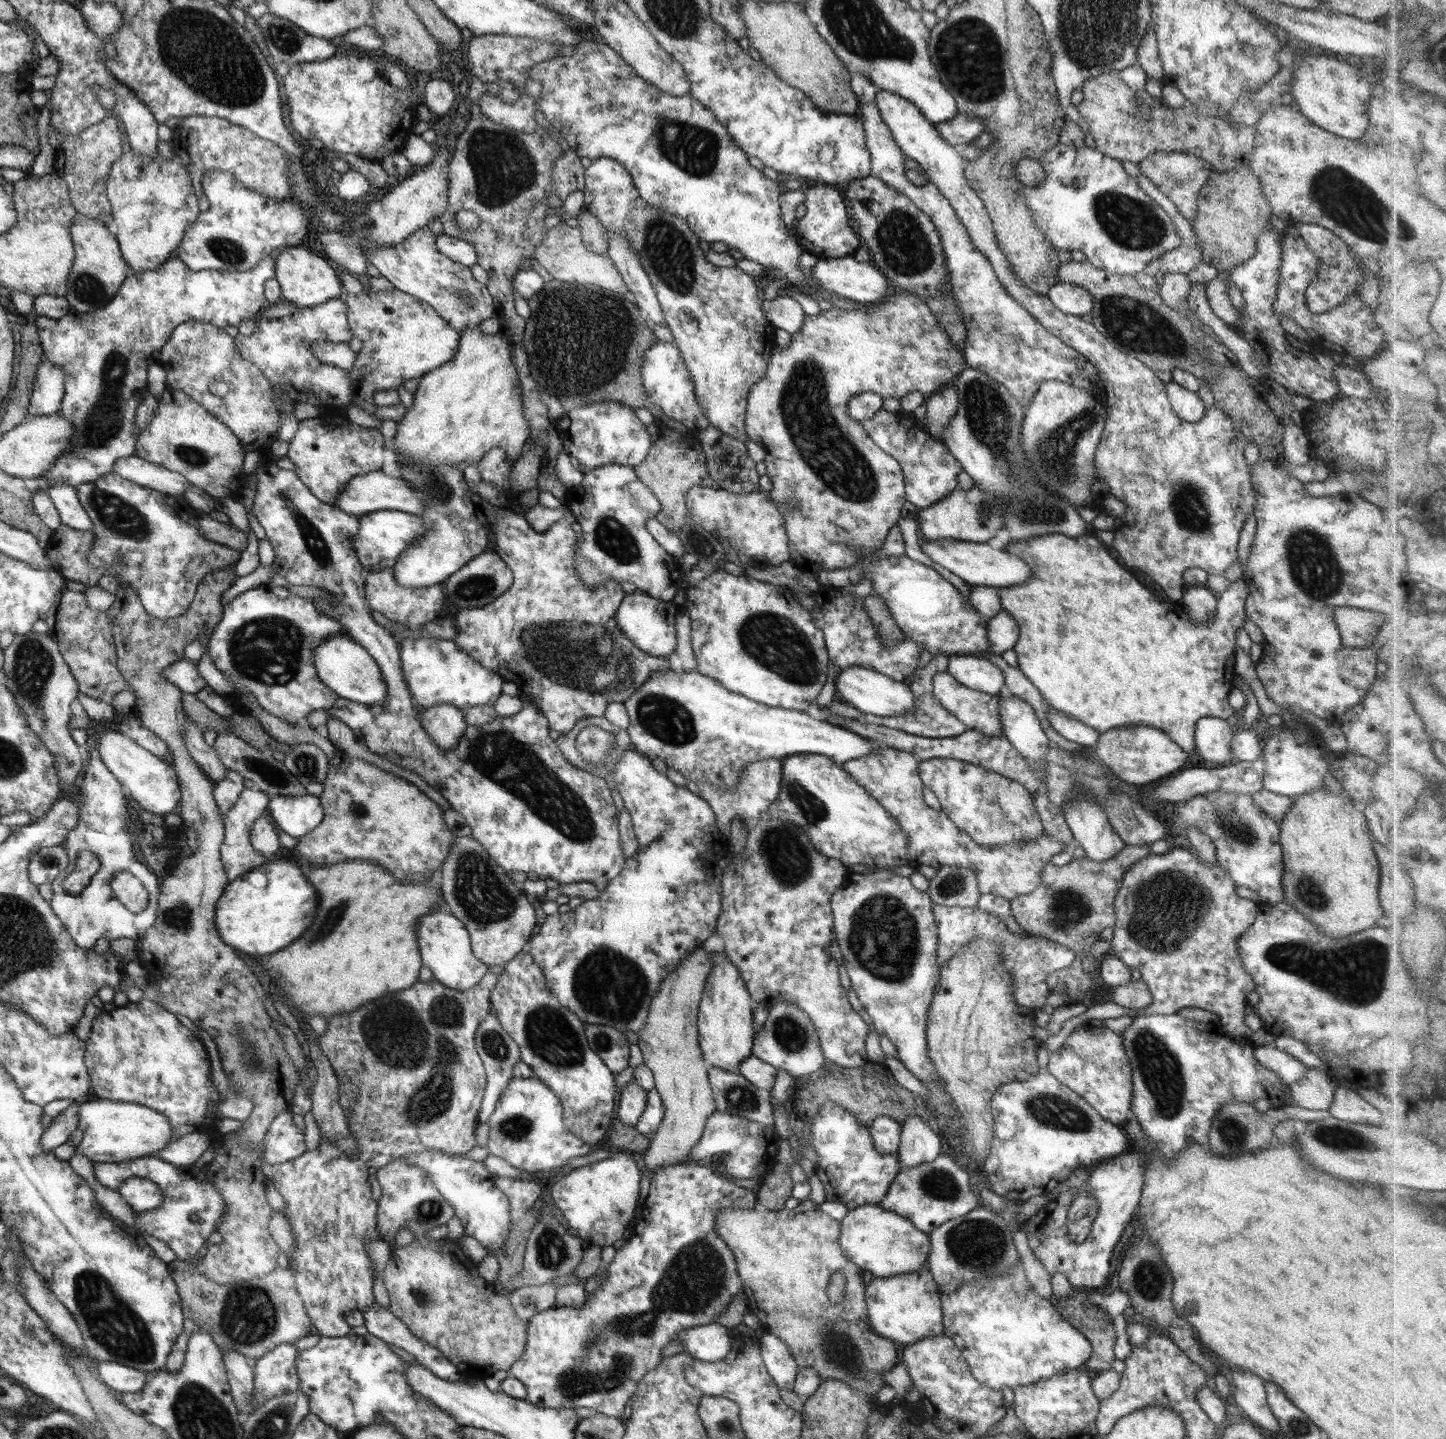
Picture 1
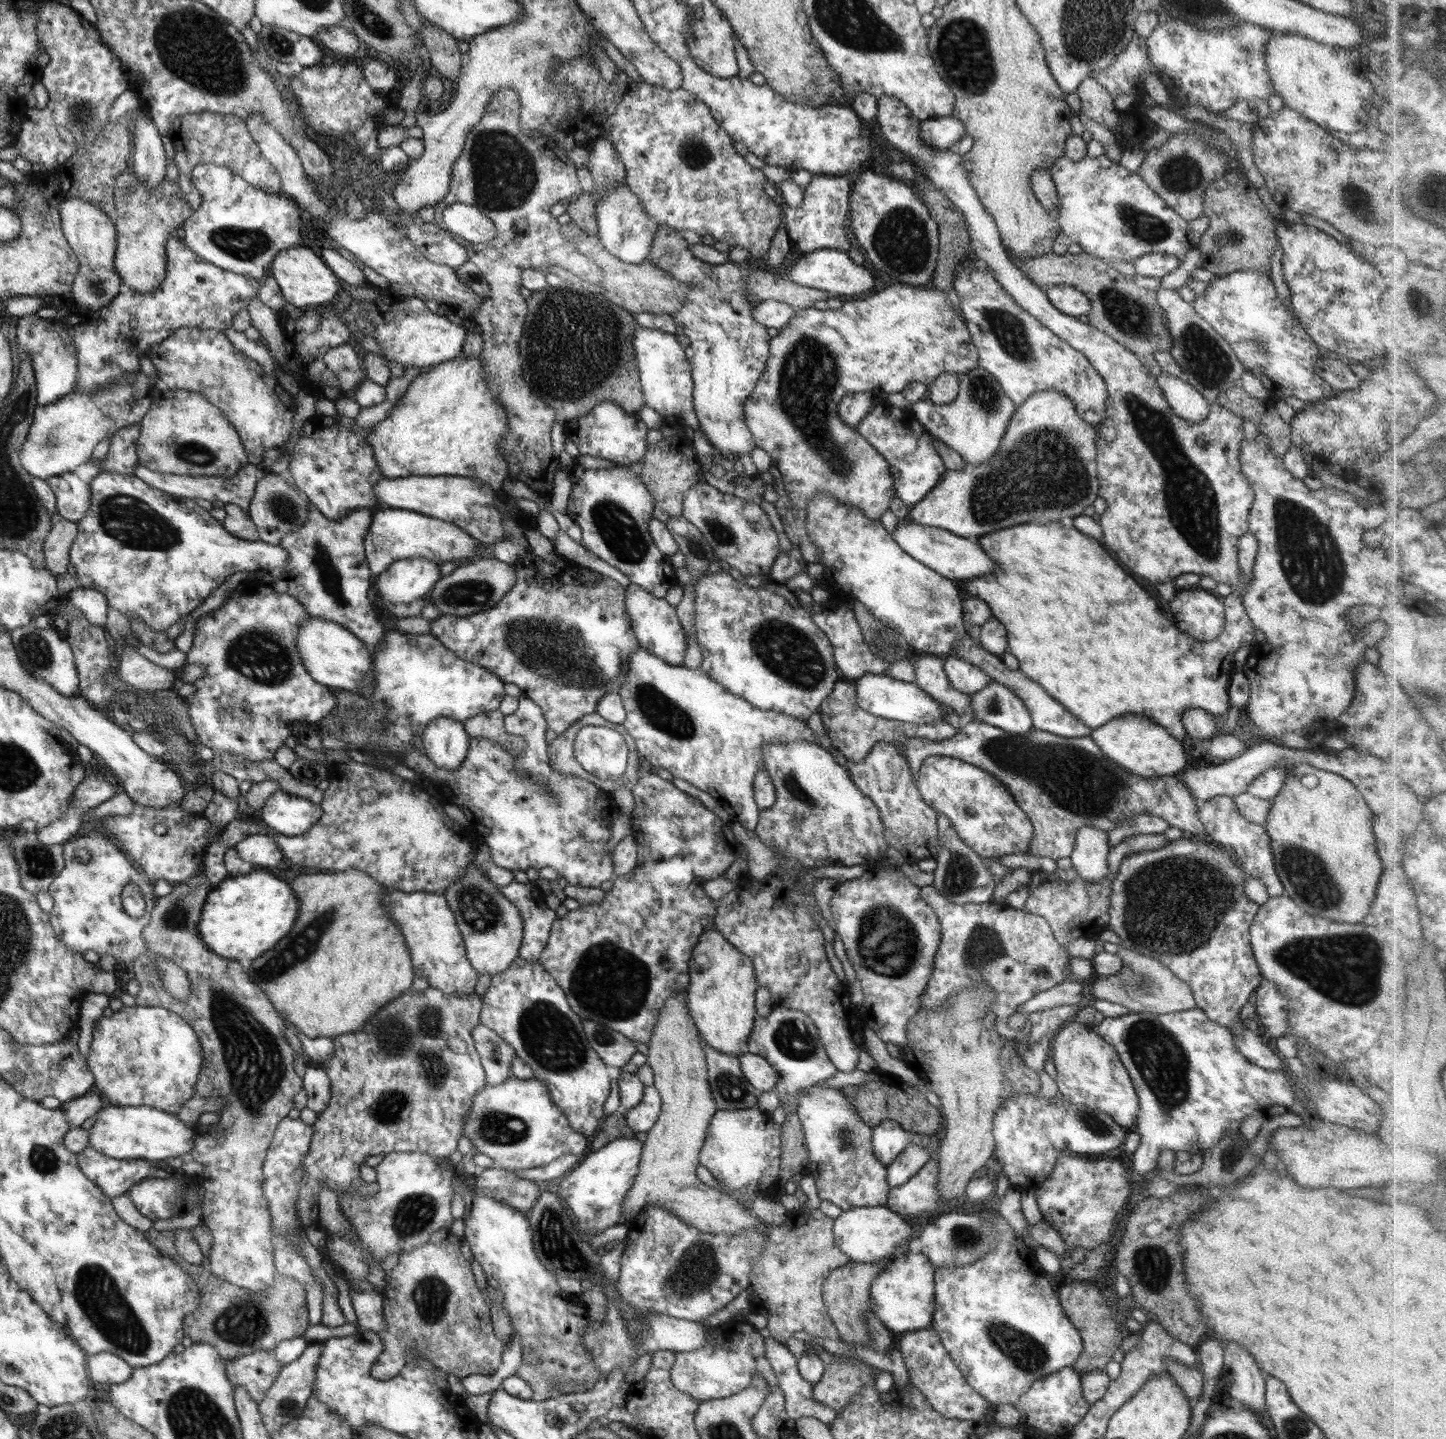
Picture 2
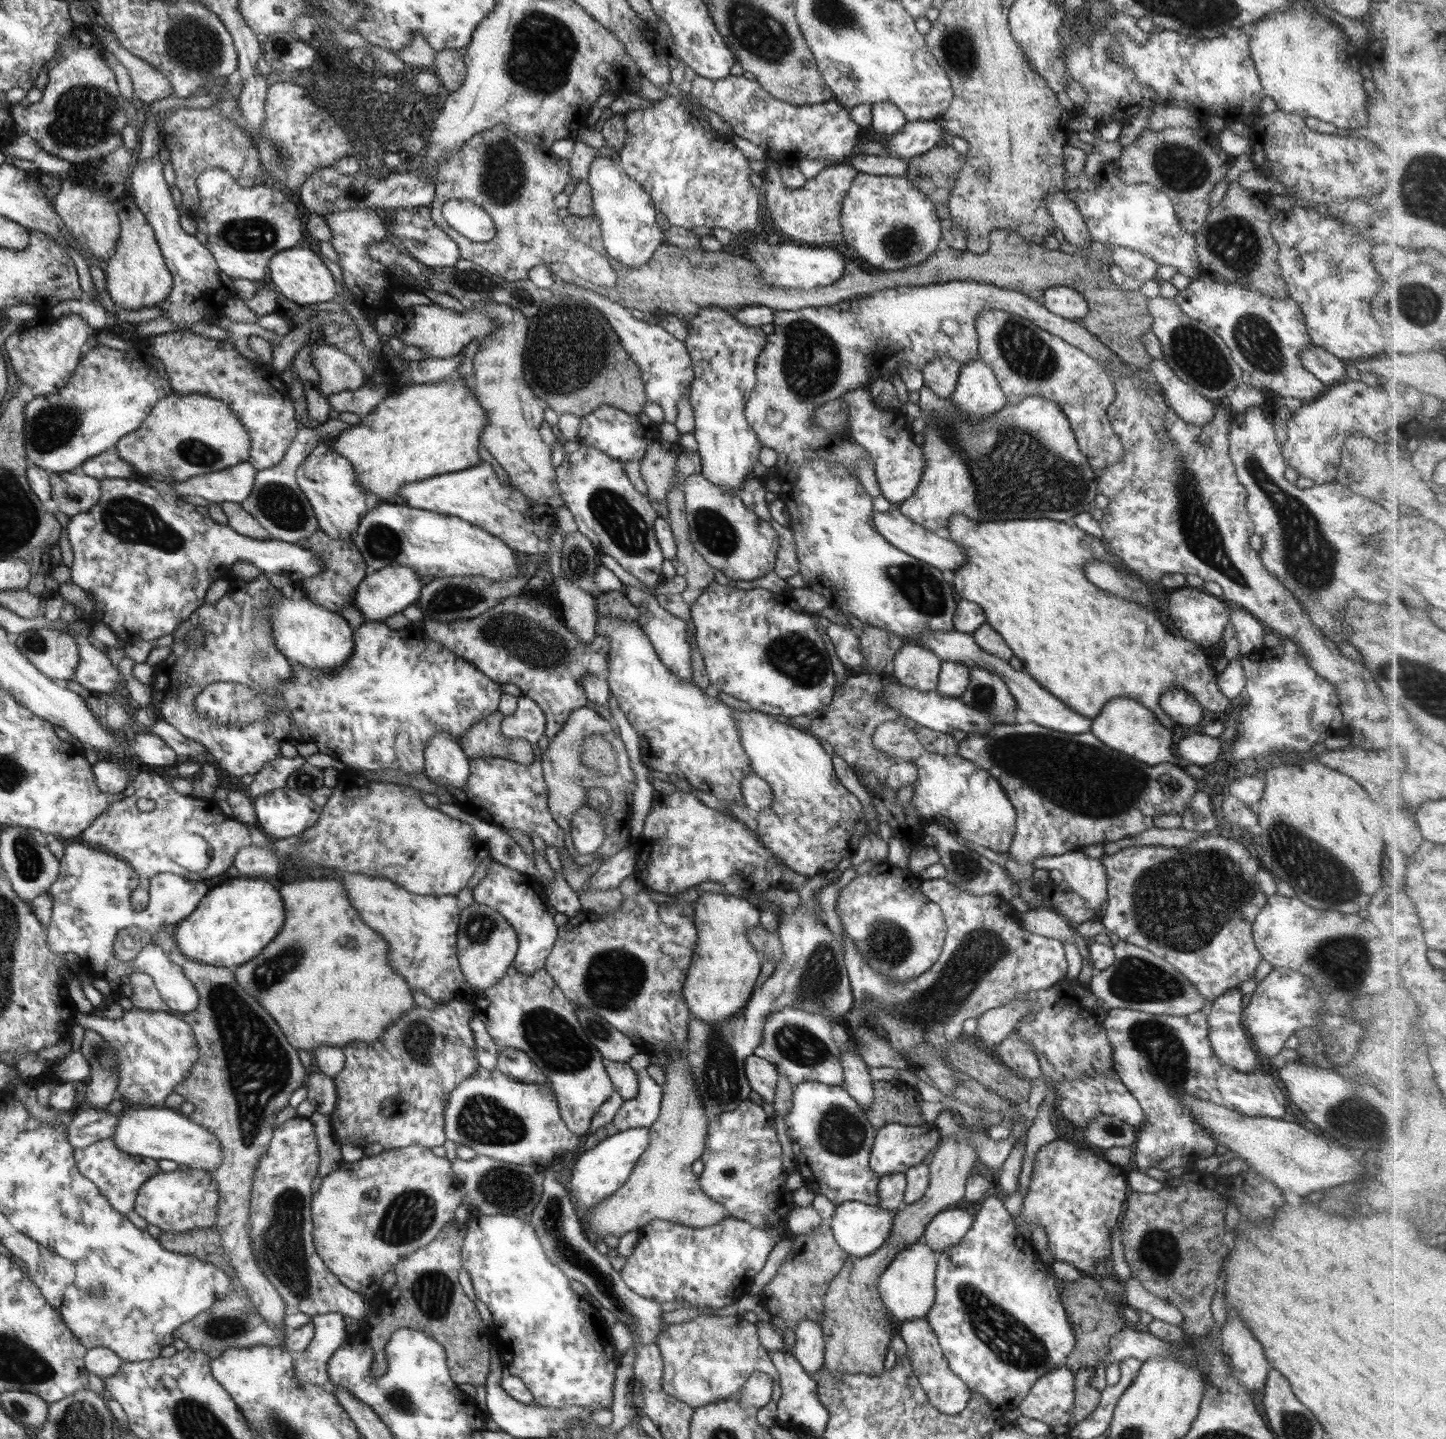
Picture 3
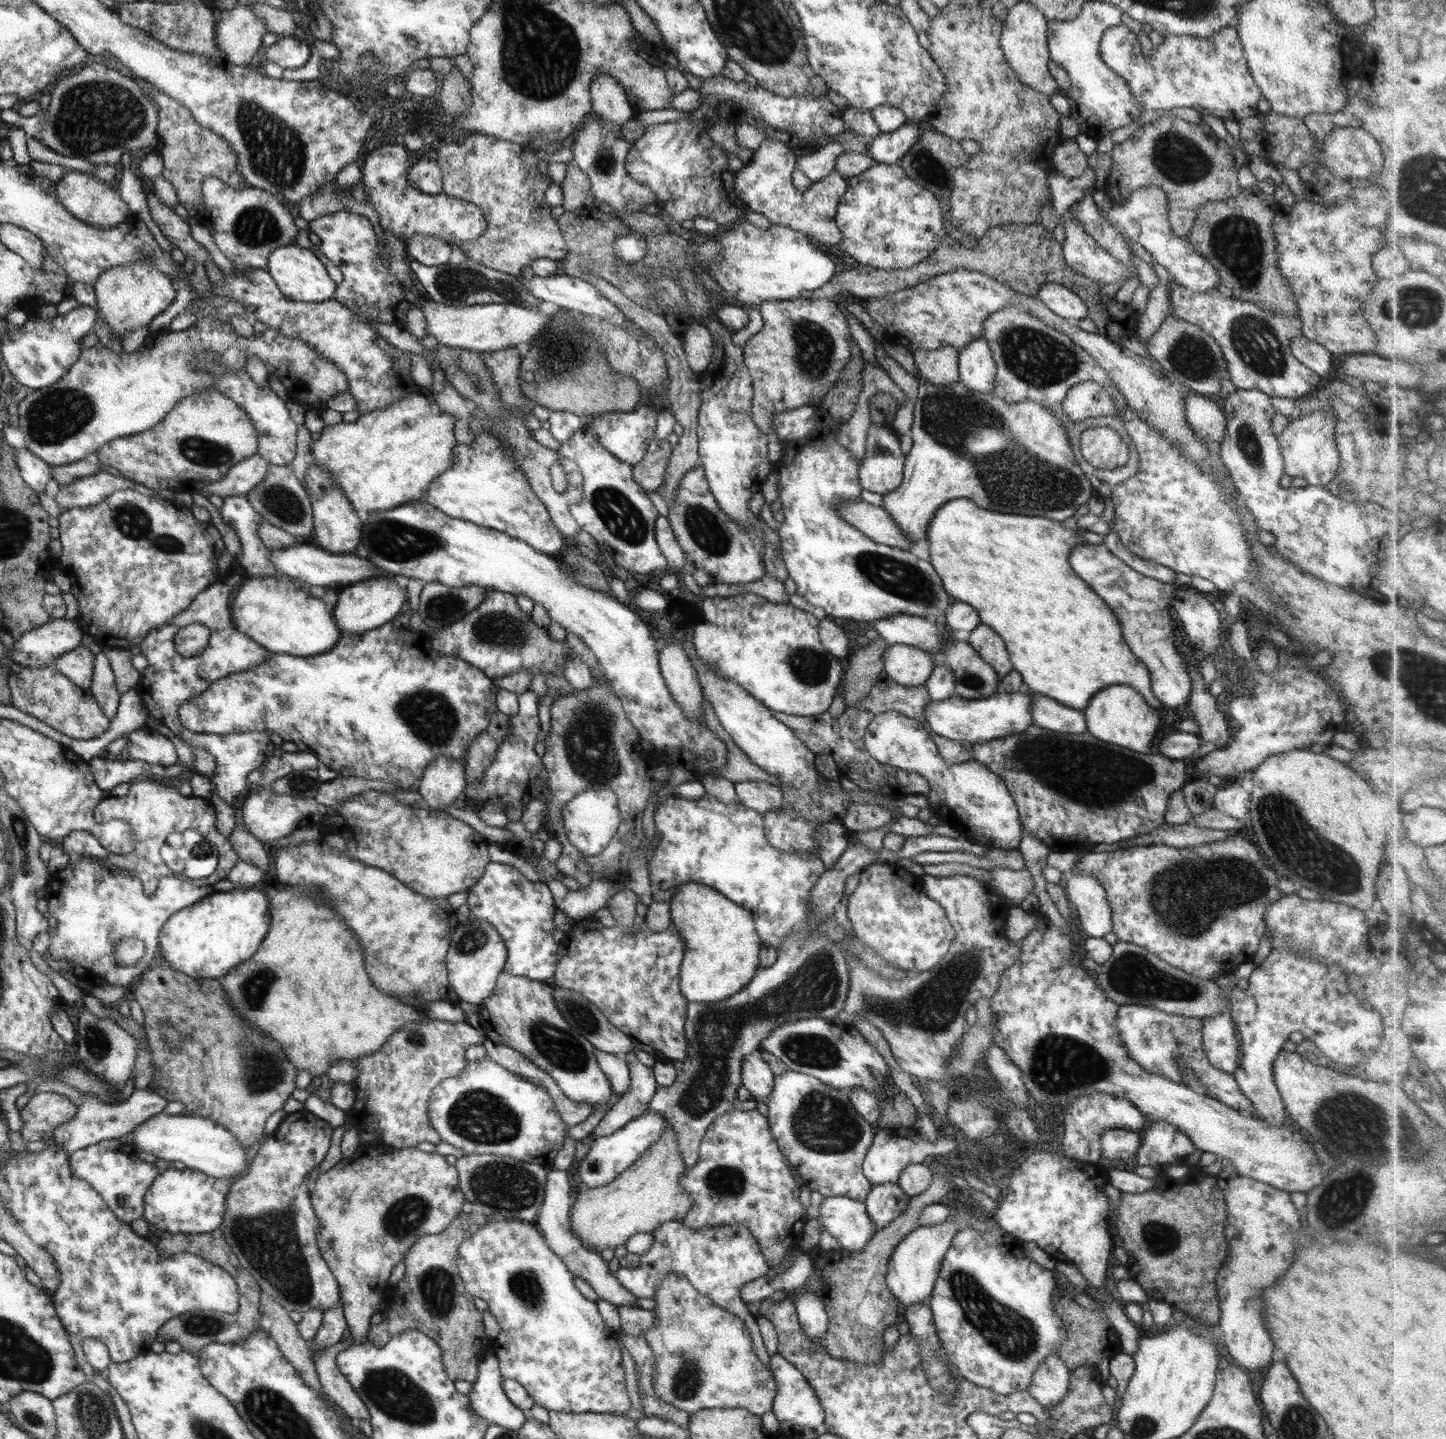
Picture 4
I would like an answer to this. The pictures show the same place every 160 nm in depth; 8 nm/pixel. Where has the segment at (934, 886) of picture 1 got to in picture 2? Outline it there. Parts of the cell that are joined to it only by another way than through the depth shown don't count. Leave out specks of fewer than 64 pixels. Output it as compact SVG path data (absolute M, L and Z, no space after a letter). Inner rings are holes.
M944 814L936 815L936 825L939 832L939 844L935 861L937 867L933 871L933 884L942 896L946 896L955 904L984 904L992 902L995 880L985 862L985 857L976 854L958 835L950 819Z

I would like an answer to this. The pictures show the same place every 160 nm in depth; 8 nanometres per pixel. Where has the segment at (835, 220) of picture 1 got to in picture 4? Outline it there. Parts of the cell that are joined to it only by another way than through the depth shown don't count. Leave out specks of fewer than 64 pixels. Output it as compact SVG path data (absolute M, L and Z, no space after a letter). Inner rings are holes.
M764 139L753 151L750 162L736 173L734 184L737 196L745 202L746 208L762 214L772 225L793 228L822 244L838 244L843 236L834 218L838 203L847 191L848 178L834 171L822 180L812 182L808 190L800 192L791 179L795 165L795 154L786 143Z

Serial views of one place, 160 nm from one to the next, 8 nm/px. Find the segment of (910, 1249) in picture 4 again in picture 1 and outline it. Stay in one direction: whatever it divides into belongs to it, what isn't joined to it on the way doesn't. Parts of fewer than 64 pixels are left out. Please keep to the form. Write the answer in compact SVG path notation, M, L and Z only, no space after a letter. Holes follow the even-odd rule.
M926 1266L910 1274L872 1276L865 1284L865 1297L871 1327L892 1342L909 1345L936 1335L944 1335L939 1286Z

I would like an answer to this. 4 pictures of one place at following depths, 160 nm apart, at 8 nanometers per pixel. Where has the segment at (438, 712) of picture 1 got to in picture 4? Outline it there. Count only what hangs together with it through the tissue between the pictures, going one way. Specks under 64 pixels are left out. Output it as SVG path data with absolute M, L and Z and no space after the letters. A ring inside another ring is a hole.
M439 756L426 767L418 793L425 808L442 811L460 800L466 781L464 761Z

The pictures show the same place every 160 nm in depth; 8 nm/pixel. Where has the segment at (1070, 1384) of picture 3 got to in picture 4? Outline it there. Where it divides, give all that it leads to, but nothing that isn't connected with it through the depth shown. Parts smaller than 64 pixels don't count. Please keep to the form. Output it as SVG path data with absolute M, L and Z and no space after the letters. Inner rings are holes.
M1049 1354L1032 1376L1028 1392L1046 1410L1057 1407L1068 1394L1070 1374L1070 1369L1058 1355Z

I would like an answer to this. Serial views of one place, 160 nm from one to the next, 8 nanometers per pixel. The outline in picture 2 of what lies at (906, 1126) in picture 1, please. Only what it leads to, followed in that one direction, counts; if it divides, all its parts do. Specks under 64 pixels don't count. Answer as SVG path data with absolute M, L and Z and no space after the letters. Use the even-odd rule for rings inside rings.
M926 1144L921 1146L910 1145L887 1166L887 1181L889 1186L906 1184L907 1180L916 1176L930 1158L934 1157L933 1146L926 1147Z

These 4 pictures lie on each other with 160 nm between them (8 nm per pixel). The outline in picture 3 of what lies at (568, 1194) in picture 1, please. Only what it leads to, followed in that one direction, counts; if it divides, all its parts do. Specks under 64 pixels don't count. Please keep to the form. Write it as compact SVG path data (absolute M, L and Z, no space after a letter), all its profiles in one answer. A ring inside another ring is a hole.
M648 1127L631 1128L627 1131L618 1131L599 1142L594 1148L578 1156L572 1179L570 1180L570 1197L578 1202L582 1209L590 1212L593 1206L601 1203L625 1183L632 1170L634 1170L640 1155L650 1144L650 1131Z

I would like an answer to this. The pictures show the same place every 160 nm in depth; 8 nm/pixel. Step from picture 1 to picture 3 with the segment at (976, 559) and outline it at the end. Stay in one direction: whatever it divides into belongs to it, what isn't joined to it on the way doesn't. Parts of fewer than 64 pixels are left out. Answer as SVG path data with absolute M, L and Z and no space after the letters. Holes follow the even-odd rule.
M892 505L886 512L873 510L873 527L889 544L892 544L894 548L898 548L898 551L935 566L946 576L950 575L953 570L956 570L959 566L962 566L962 563L966 562L964 548L960 549L956 545L956 542L950 540L943 533L934 533L928 528L912 522L896 508L896 505Z

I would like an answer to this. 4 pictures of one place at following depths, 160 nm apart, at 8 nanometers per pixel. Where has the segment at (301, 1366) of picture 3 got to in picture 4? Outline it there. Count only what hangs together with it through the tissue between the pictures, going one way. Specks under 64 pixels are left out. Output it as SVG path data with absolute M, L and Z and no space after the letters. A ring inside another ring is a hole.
M343 1306L329 1308L323 1312L322 1326L310 1341L312 1356L321 1348L336 1344L346 1332L347 1322L343 1315Z

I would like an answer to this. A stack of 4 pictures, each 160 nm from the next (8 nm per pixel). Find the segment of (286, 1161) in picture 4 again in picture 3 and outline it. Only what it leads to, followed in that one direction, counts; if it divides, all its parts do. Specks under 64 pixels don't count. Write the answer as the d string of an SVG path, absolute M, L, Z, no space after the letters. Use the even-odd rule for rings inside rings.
M297 1116L285 1121L273 1132L267 1154L260 1157L250 1191L249 1237L252 1252L264 1276L272 1281L274 1288L294 1311L304 1312L310 1318L316 1315L340 1314L359 1322L368 1313L372 1314L373 1297L354 1292L342 1284L321 1259L313 1241L312 1180L318 1174L320 1162L320 1151L313 1130L314 1125L308 1117Z

